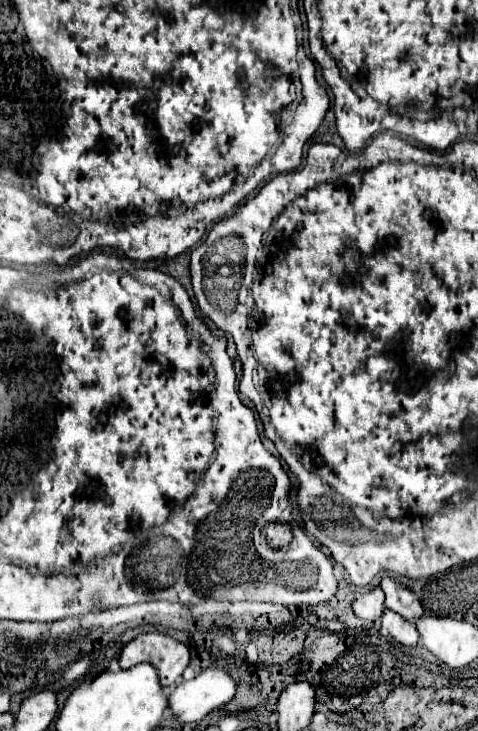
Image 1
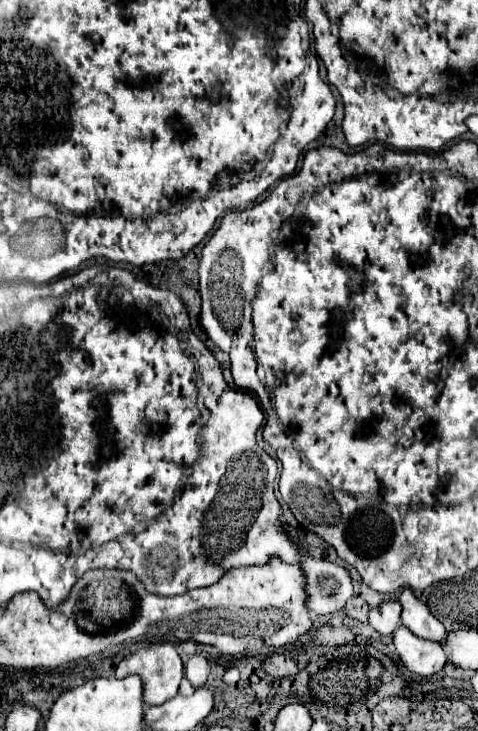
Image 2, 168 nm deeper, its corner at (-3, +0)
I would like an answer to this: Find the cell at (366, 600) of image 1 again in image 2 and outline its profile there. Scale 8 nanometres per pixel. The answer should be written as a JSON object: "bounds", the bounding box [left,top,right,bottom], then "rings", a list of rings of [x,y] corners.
{"bounds":[369,601,401,637],"rings":[[[385,601],[369,611],[369,623],[381,635],[393,637],[395,629],[401,625],[401,605],[397,601]]]}

